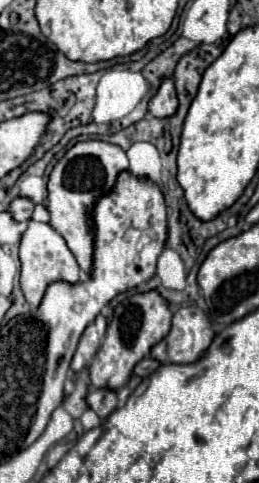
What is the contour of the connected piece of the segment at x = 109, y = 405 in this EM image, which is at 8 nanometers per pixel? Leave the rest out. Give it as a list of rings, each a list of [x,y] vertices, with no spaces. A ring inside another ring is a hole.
[[[91,390],[87,394],[87,404],[101,420],[107,420],[109,414],[115,410],[117,394],[109,392],[109,390]]]

